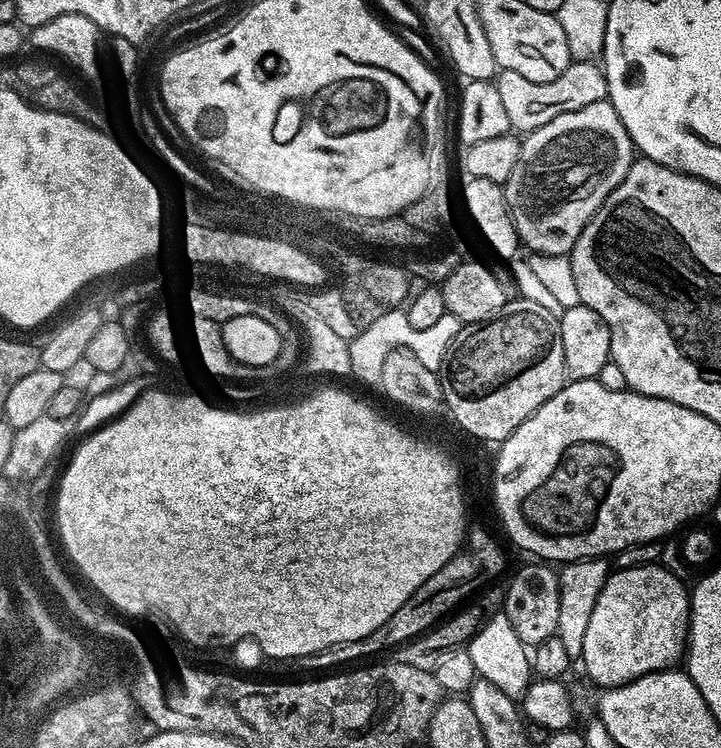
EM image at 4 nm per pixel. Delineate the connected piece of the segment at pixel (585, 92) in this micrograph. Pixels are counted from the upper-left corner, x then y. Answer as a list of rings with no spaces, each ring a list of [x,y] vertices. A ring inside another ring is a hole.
[[[573,60],[566,70],[562,70],[560,77],[554,78],[554,82],[530,82],[530,78],[514,74],[514,70],[503,70],[495,77],[494,83],[510,118],[510,129],[520,134],[546,126],[546,122],[558,118],[558,114],[570,114],[570,110],[582,110],[582,106],[608,99],[608,83],[603,67],[591,60]]]

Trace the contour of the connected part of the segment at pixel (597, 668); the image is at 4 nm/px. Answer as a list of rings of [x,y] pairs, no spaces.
[[[659,563],[616,568],[594,602],[579,657],[597,689],[617,688],[646,674],[675,669],[686,652],[689,603],[689,585]]]

